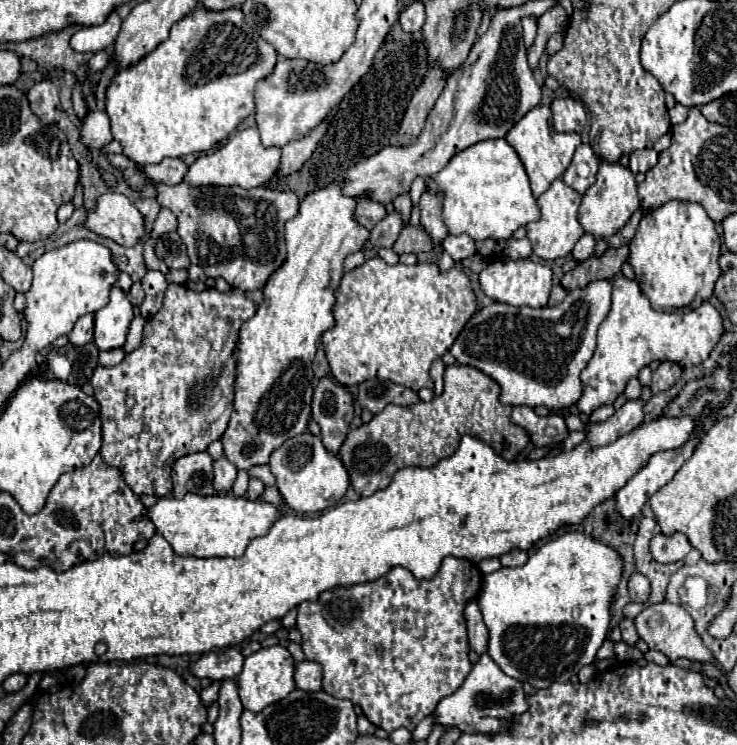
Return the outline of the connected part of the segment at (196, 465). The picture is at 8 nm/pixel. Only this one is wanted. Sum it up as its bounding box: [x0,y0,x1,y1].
[172,452,216,498]

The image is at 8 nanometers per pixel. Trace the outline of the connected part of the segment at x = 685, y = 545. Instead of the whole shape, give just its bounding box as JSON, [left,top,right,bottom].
[650,532,692,564]

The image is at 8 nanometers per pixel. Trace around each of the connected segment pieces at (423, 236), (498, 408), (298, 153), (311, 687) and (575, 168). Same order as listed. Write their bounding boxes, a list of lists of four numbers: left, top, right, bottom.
[[392,226,434,256],[338,364,530,496],[276,118,330,178],[296,660,322,692],[562,144,600,194]]

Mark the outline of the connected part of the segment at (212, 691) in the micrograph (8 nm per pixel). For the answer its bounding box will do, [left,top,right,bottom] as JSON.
[202,680,220,706]

